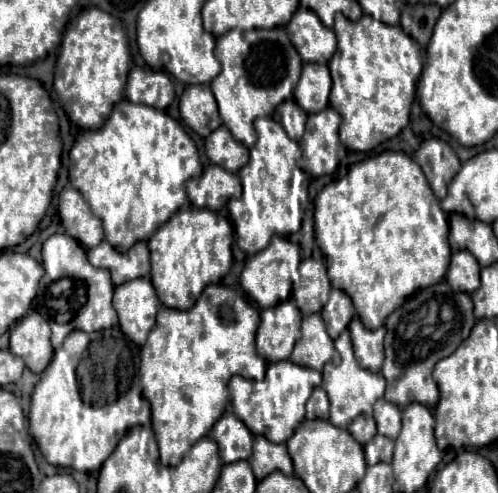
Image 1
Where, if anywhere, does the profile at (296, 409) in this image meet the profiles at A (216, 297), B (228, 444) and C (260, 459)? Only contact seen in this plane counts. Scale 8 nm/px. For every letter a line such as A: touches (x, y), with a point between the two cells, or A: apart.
A: touches (247, 378)
B: touches (242, 421)
C: touches (269, 439)

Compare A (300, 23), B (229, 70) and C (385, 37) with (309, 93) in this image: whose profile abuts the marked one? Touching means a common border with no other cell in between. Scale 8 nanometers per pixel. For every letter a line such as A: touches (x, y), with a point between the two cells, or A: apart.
A: touches (316, 62)
B: touches (298, 80)
C: touches (331, 83)

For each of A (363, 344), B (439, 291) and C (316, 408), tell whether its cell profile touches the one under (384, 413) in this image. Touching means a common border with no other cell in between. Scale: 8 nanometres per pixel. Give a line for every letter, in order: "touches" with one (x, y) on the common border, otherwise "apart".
A: apart
B: touches (392, 402)
C: apart

